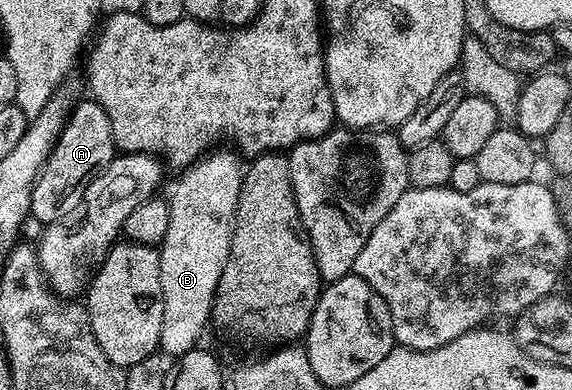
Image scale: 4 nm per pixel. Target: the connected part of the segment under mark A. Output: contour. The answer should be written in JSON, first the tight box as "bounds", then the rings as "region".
{"bounds":[29,102,117,225],"region":[[[76,102],[72,106],[55,147],[47,154],[47,159],[35,178],[35,184],[31,186],[29,215],[32,220],[35,218],[39,225],[52,223],[78,211],[85,189],[89,189],[91,182],[111,164],[117,154],[105,109],[101,109],[97,102],[86,102]]]}

